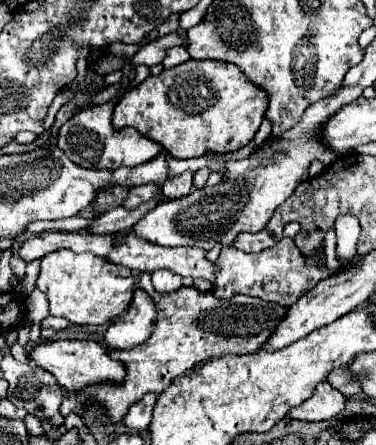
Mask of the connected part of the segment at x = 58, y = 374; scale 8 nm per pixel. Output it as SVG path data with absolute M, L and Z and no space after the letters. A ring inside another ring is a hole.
M46 341L30 351L30 361L50 371L56 377L56 381L68 391L84 391L94 383L120 385L126 377L126 367L120 361L110 359L108 349L104 349L96 341Z

